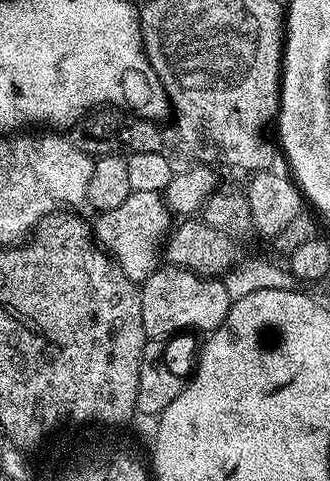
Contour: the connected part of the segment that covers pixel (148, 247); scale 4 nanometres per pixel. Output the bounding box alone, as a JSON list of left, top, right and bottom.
[91,192,171,282]

